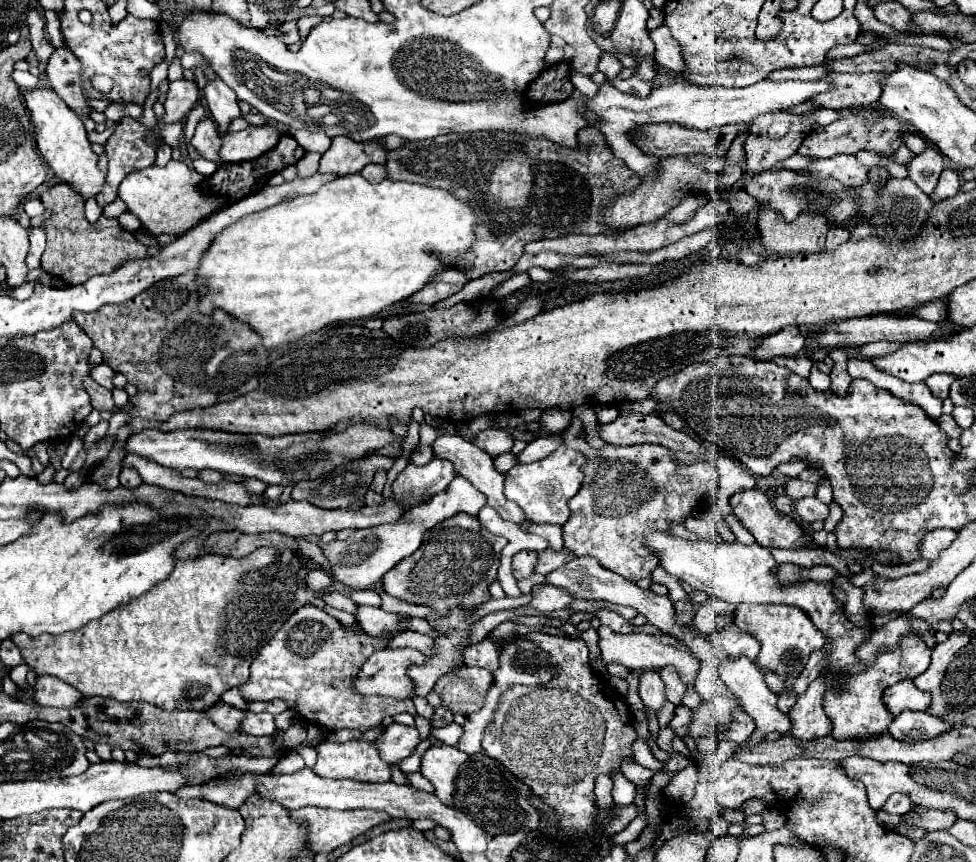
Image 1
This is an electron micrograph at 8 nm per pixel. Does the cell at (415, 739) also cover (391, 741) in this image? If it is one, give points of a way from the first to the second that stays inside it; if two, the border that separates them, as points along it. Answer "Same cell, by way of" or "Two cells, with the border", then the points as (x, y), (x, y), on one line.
Same cell, by way of (392, 746)

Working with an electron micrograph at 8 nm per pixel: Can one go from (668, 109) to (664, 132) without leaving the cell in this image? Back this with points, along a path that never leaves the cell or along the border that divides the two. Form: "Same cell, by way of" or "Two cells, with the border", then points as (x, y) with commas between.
Two cells, with the border (659, 158), (642, 154), (639, 147), (630, 140), (628, 134), (635, 130), (635, 127), (651, 123), (672, 123), (689, 129), (695, 129)

